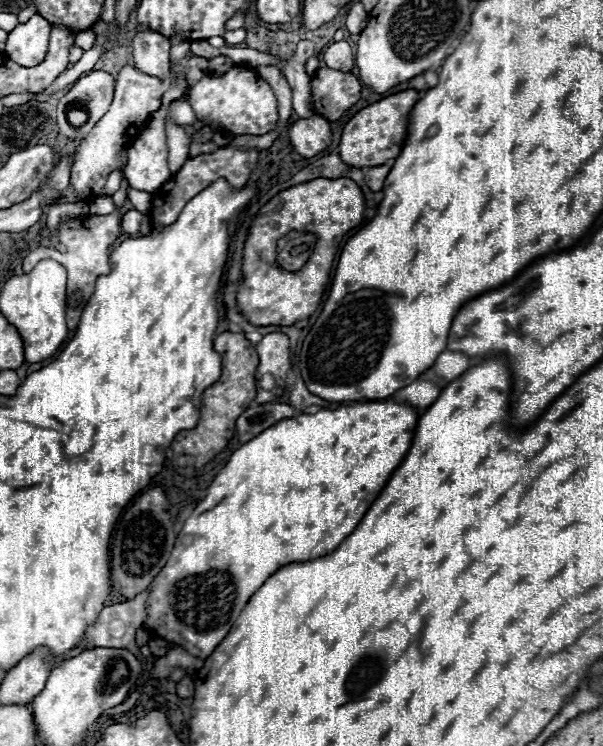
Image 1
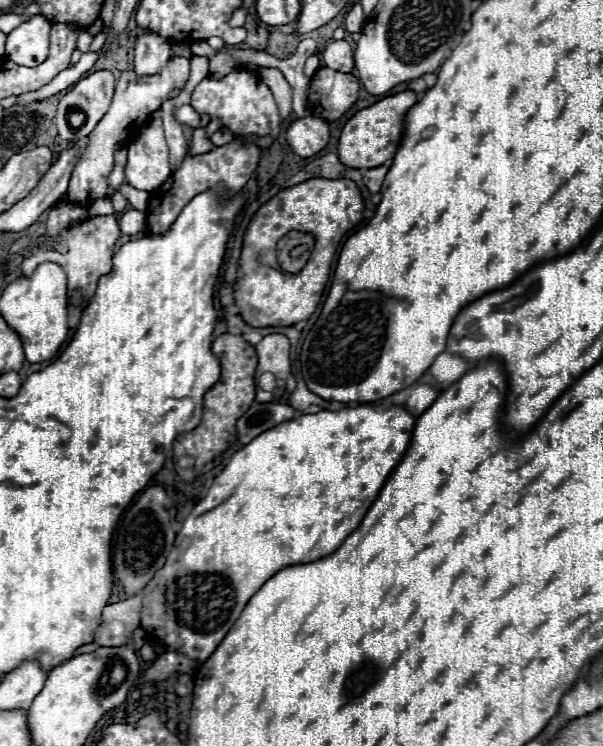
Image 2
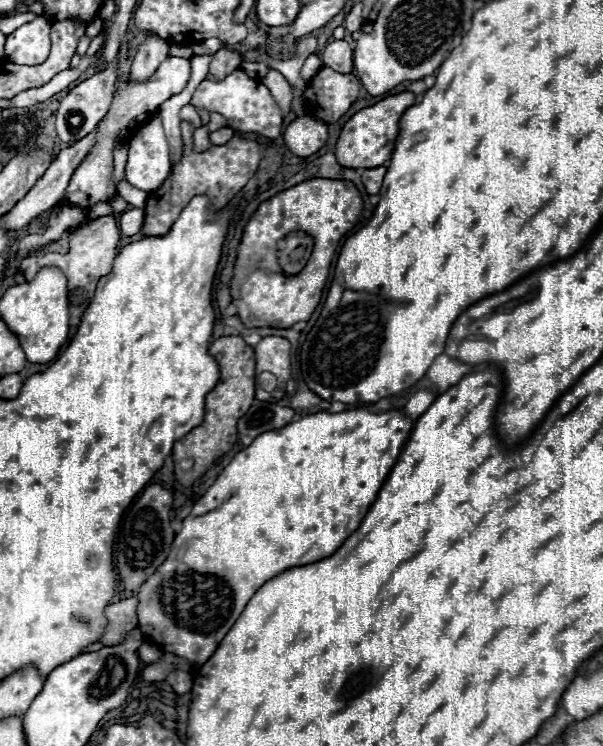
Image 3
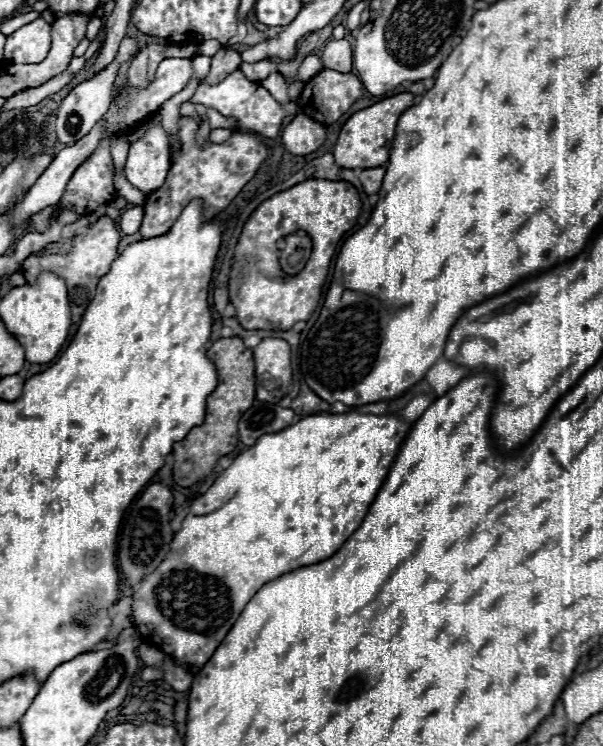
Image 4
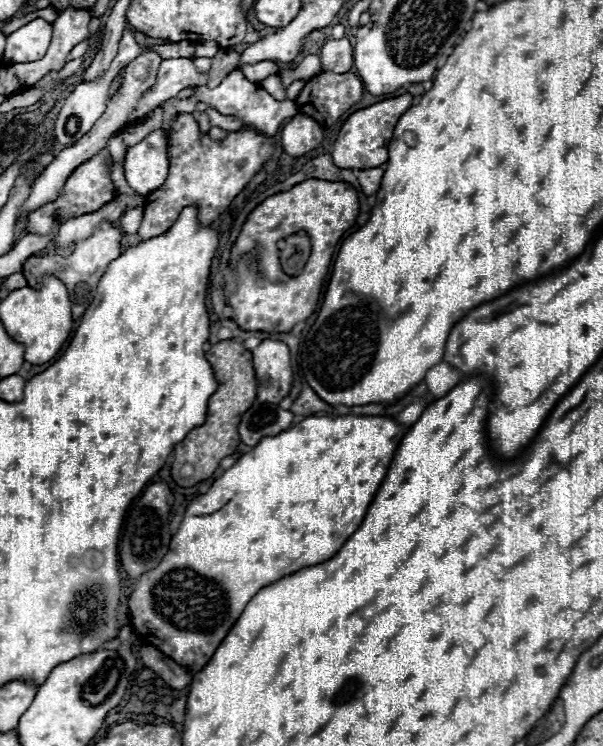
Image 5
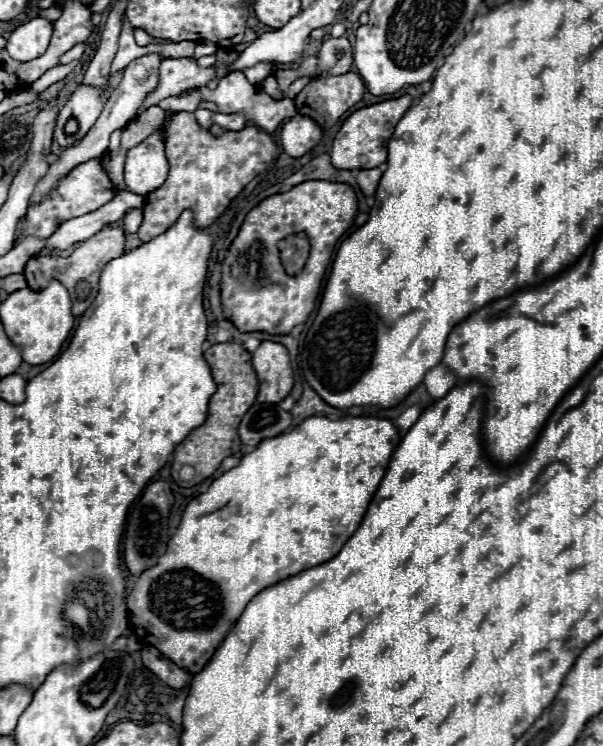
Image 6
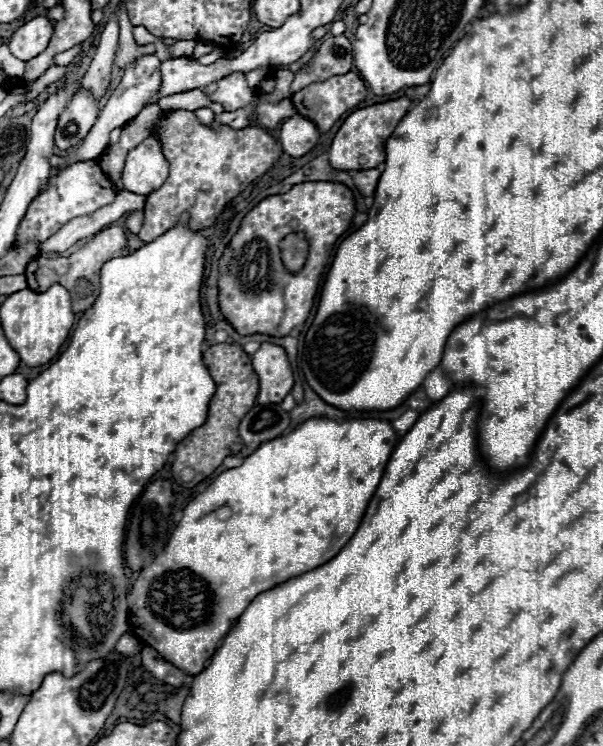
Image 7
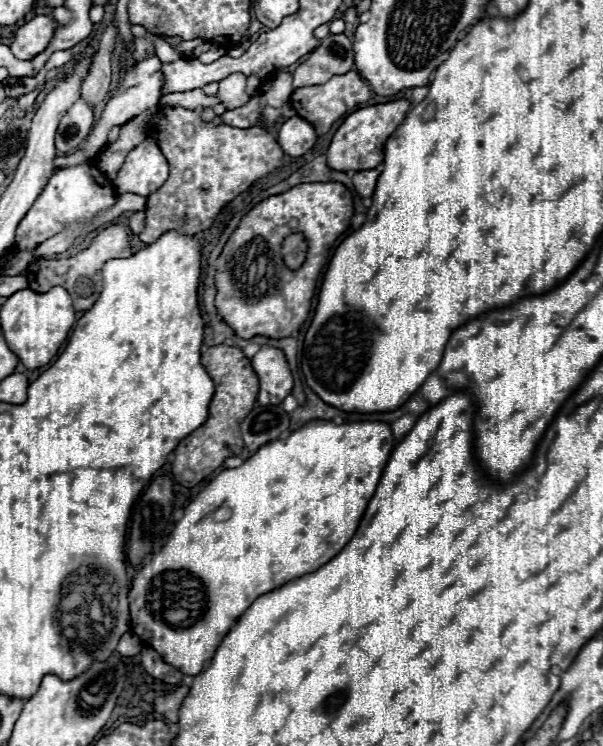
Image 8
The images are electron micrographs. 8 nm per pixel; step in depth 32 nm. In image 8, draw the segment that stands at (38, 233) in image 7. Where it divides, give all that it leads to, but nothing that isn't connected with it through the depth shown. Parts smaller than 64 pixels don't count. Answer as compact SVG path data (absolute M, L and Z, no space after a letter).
M86 162L86 164L78 164L78 166L58 170L50 178L50 182L42 190L42 194L34 200L28 214L18 224L14 248L18 248L18 250L36 248L38 244L48 240L50 236L62 232L66 226L78 222L78 220L90 220L100 210L110 208L116 200L114 196L116 194L114 194L112 182L96 168L94 162Z

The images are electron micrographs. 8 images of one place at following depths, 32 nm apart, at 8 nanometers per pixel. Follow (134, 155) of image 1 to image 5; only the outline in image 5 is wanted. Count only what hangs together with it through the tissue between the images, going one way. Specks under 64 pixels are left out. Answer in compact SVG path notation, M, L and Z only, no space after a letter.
M162 128L152 130L144 140L130 146L126 152L124 172L128 184L140 192L150 194L158 190L168 176L168 134Z

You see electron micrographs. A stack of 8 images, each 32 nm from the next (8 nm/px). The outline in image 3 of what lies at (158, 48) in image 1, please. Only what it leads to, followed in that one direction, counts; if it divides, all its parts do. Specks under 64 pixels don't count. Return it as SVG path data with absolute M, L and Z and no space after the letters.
M154 34L146 36L136 46L136 58L130 68L132 80L142 82L142 80L148 80L150 76L154 76L158 66L168 58L168 50L170 50L170 44L164 38L154 36Z

